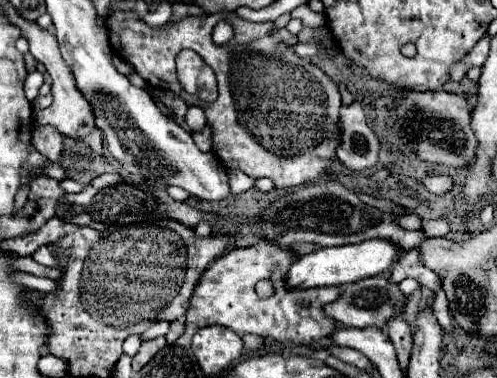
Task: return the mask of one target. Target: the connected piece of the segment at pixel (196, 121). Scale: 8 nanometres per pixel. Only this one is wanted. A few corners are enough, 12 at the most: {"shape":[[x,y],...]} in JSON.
{"shape":[[187,107],[185,123],[201,131],[207,123],[201,107]]}

